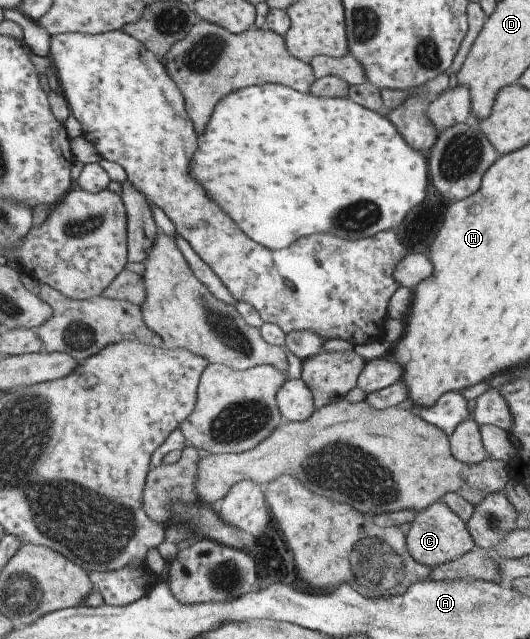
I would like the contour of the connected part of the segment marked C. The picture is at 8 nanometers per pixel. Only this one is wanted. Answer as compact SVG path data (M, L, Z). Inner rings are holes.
M440 501L433 503L428 508L416 513L416 517L410 522L410 528L405 538L406 552L417 564L430 568L436 567L456 560L476 548L464 523L444 503Z

